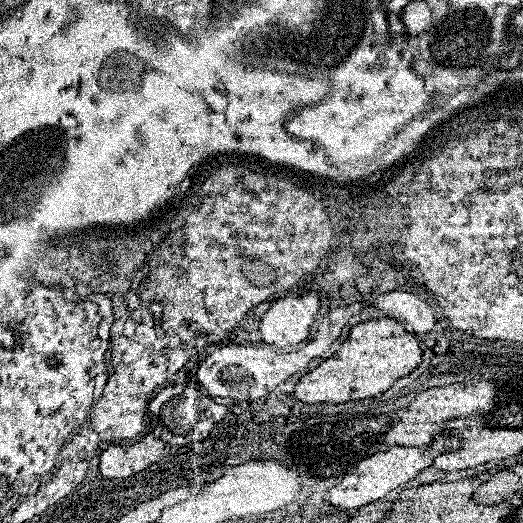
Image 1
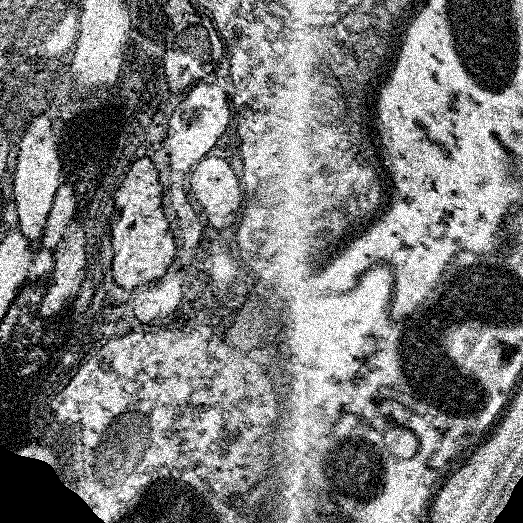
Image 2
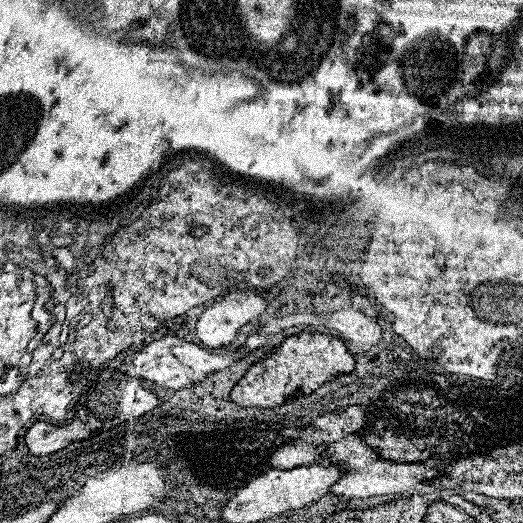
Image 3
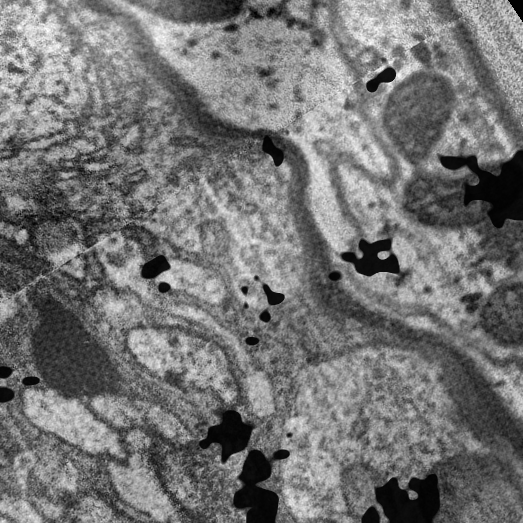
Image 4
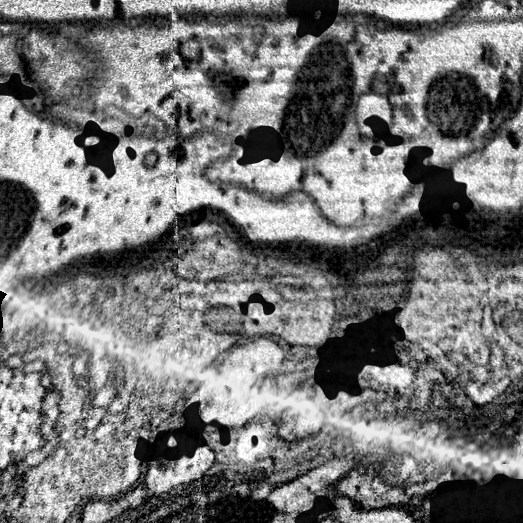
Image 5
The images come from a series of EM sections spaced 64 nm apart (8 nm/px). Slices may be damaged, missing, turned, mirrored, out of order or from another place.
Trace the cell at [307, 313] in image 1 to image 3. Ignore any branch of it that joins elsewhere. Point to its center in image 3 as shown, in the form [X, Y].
[219, 324]

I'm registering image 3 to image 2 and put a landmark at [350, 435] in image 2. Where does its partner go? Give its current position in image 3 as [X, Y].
[398, 83]

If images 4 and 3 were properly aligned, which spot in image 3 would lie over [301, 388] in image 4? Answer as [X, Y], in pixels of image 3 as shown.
[377, 291]

